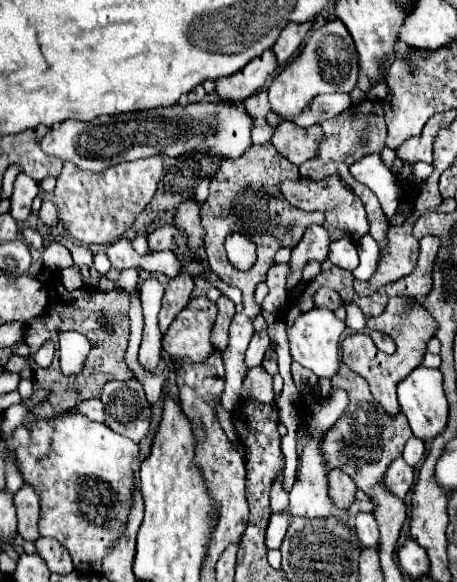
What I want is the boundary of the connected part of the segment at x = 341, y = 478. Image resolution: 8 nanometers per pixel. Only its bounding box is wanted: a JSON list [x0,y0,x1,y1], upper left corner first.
[329,469,355,509]

